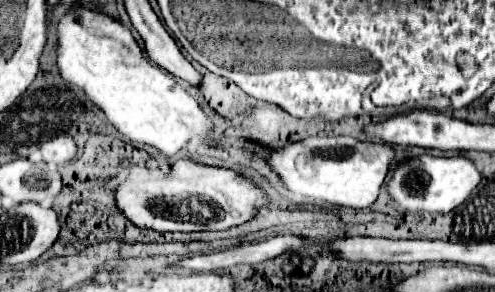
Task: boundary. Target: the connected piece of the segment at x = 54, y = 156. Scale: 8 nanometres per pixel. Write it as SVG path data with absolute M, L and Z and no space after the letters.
M59 136L59 138L47 140L41 146L41 154L43 154L45 162L65 164L65 162L71 162L75 158L77 144L75 144L75 140L71 136Z

